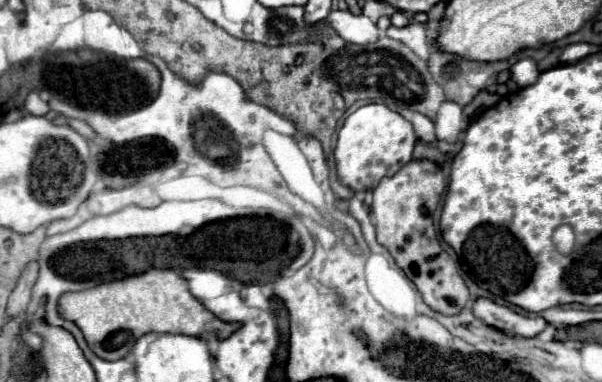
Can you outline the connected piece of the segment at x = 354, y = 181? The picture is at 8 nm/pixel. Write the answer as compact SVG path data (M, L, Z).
M370 103L356 109L346 117L342 129L338 131L338 141L334 149L334 163L338 181L352 191L372 191L376 185L400 171L410 159L416 143L414 127L396 111L390 111L386 105Z

